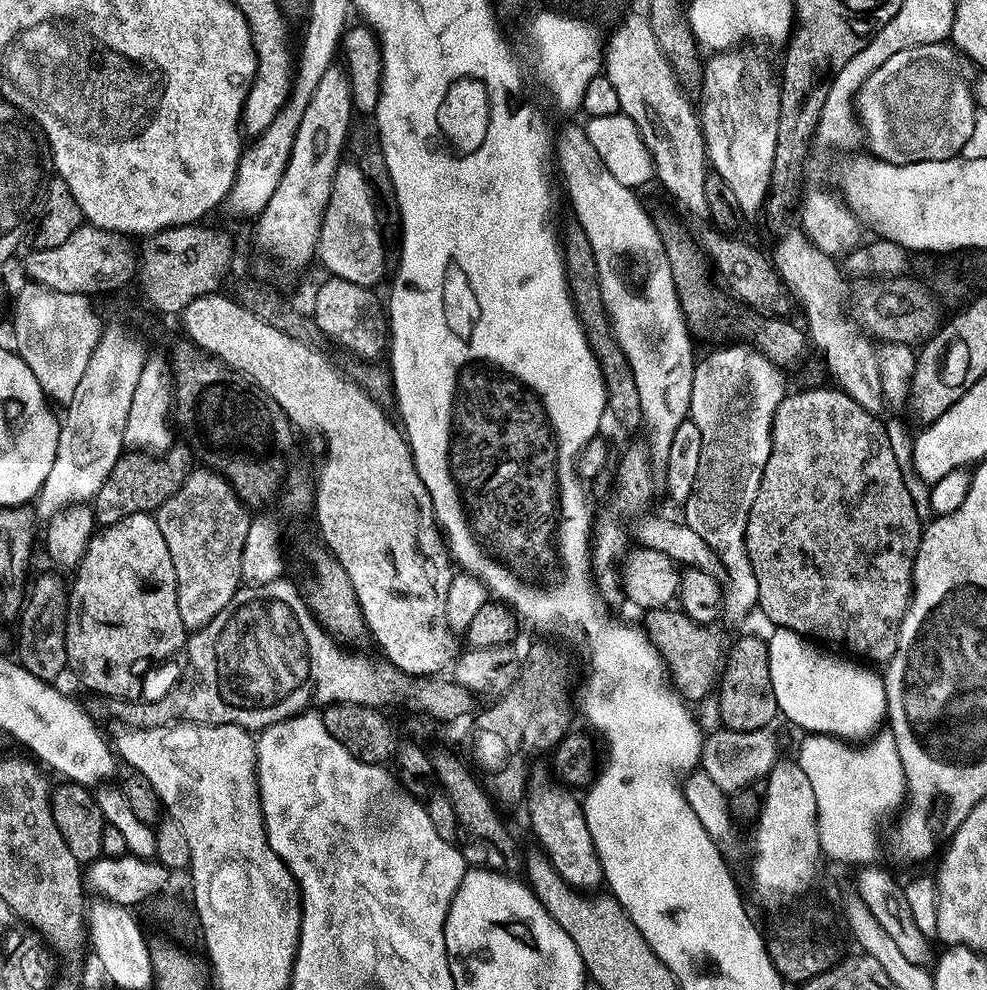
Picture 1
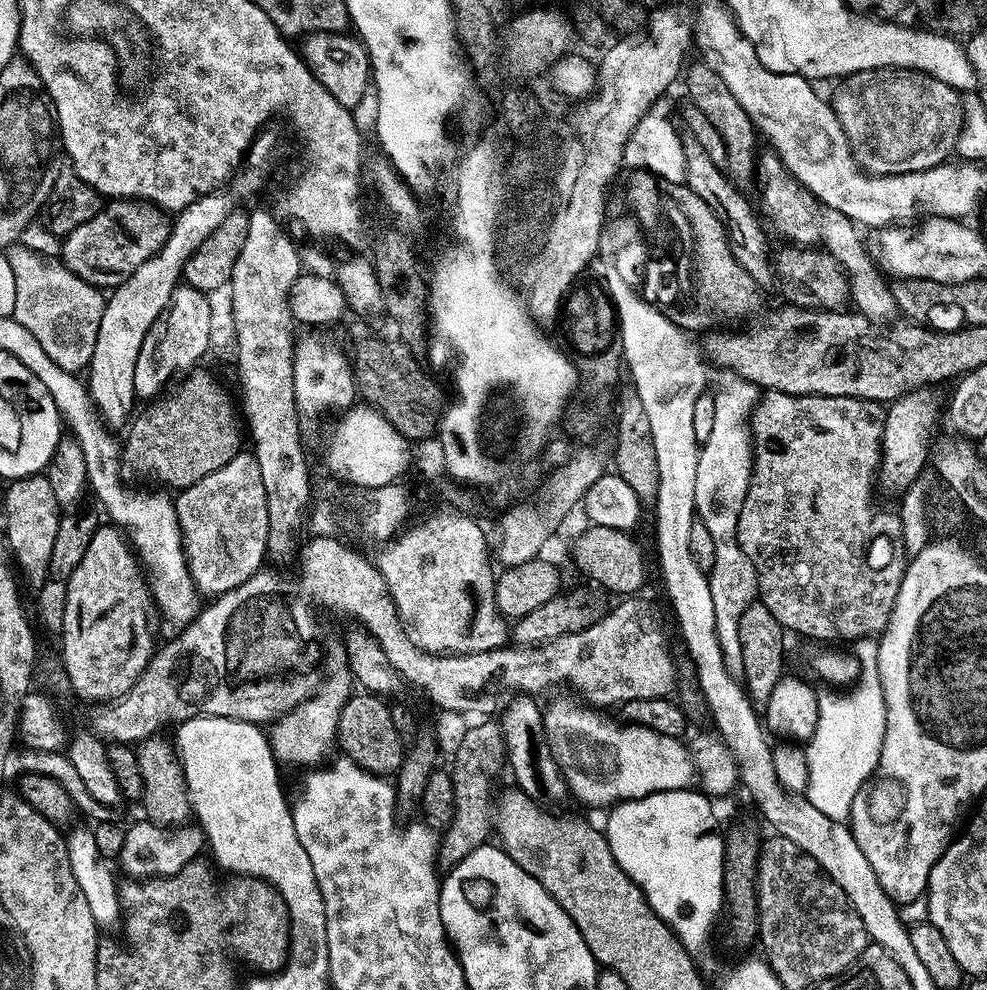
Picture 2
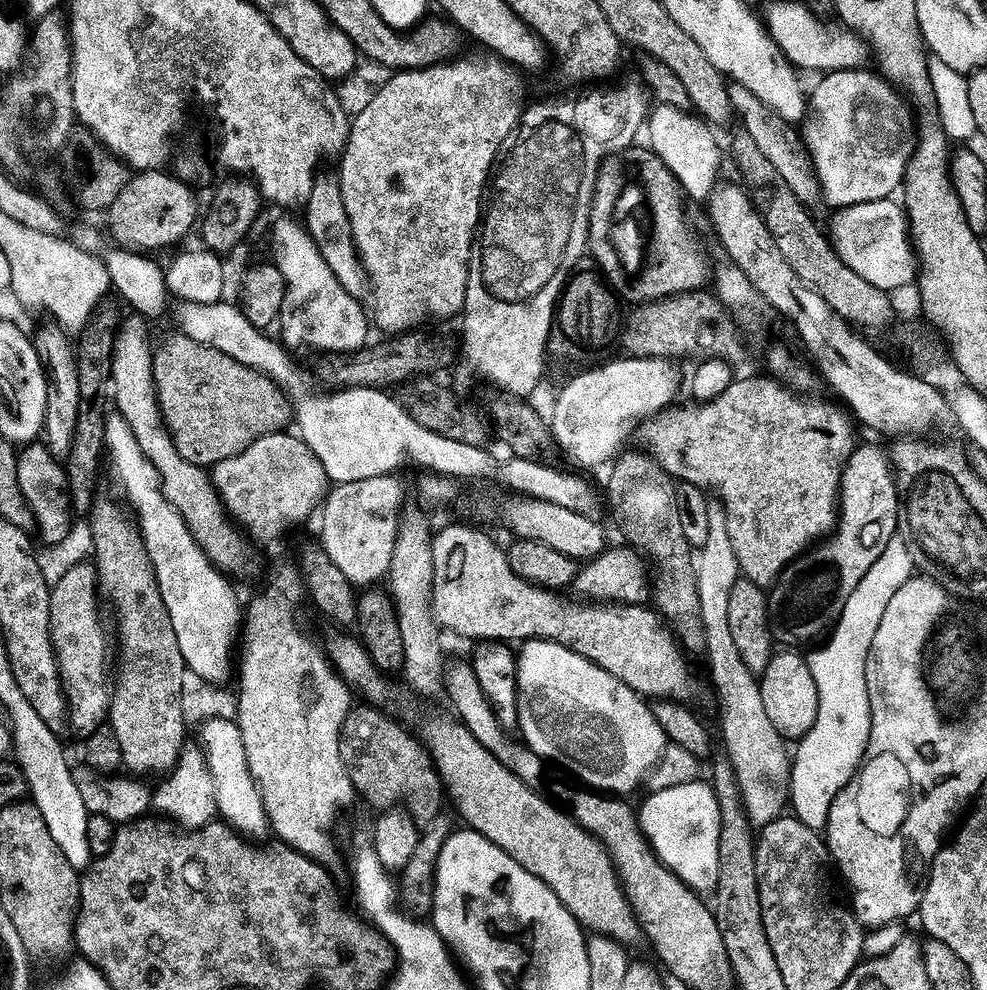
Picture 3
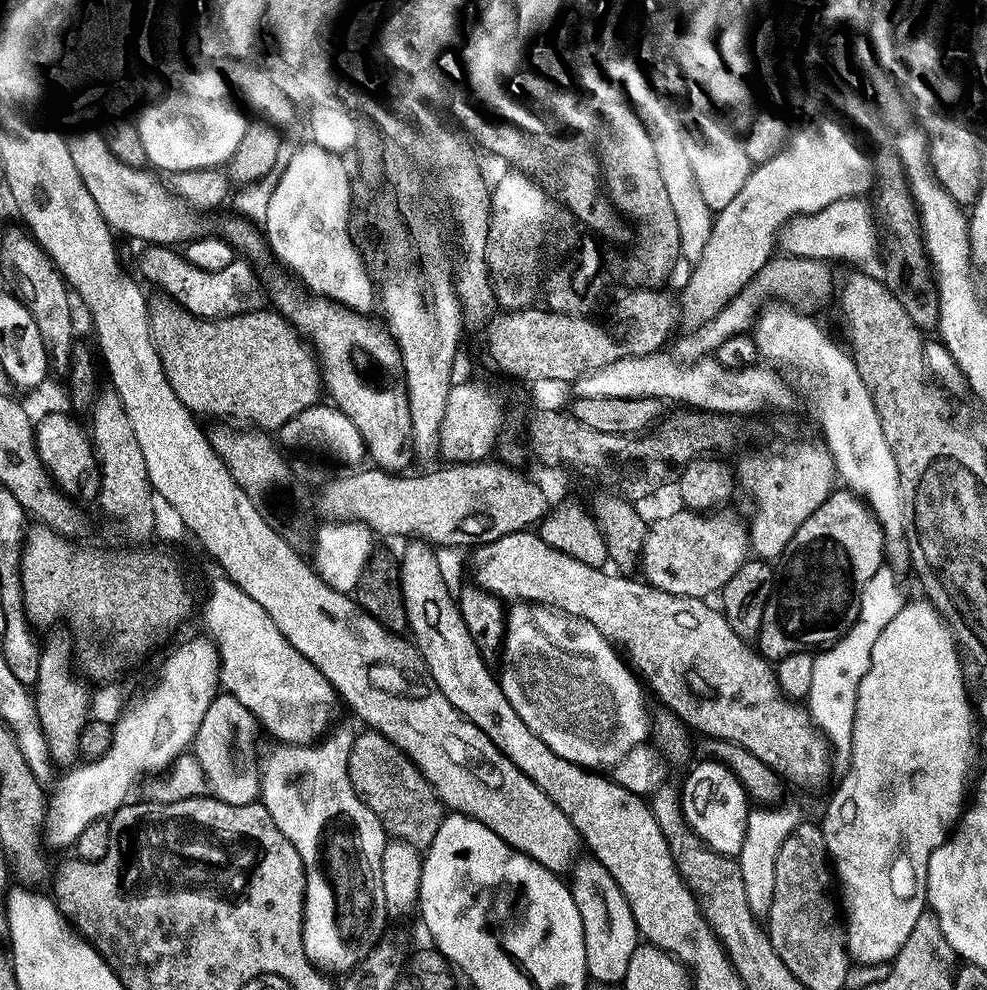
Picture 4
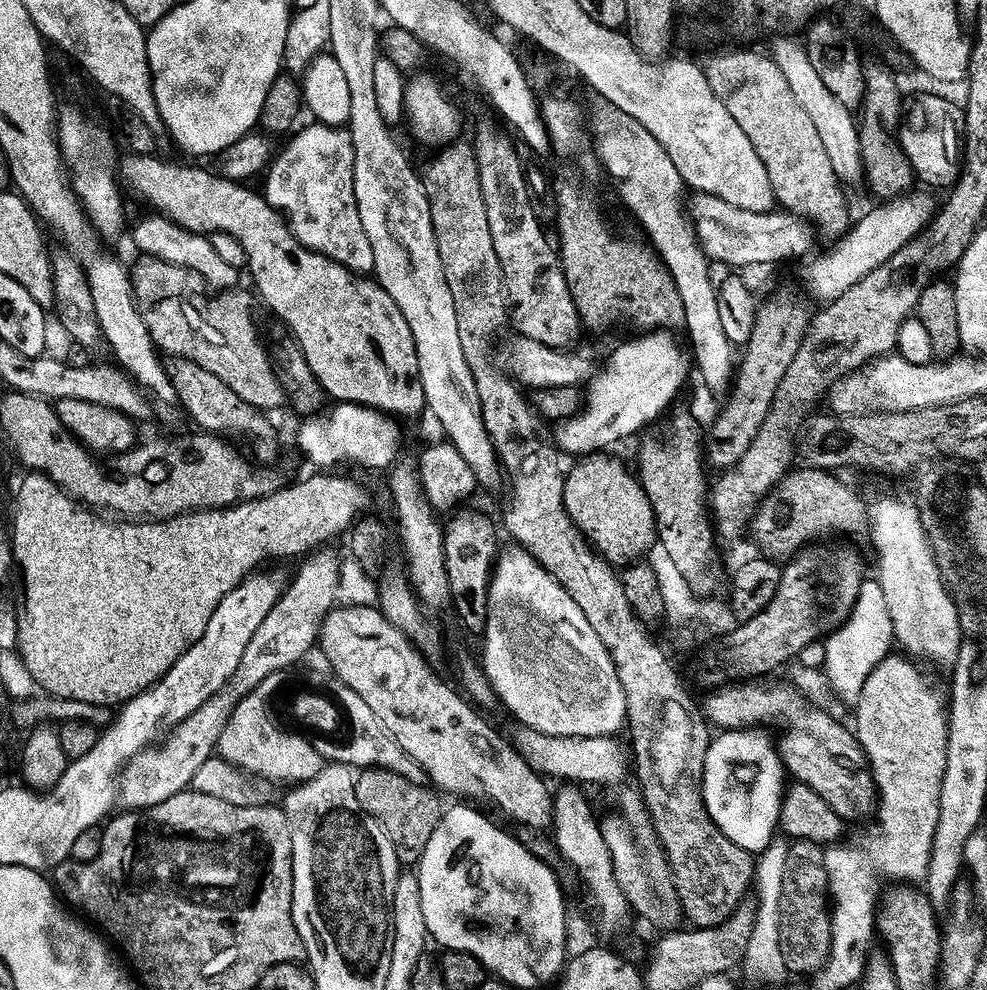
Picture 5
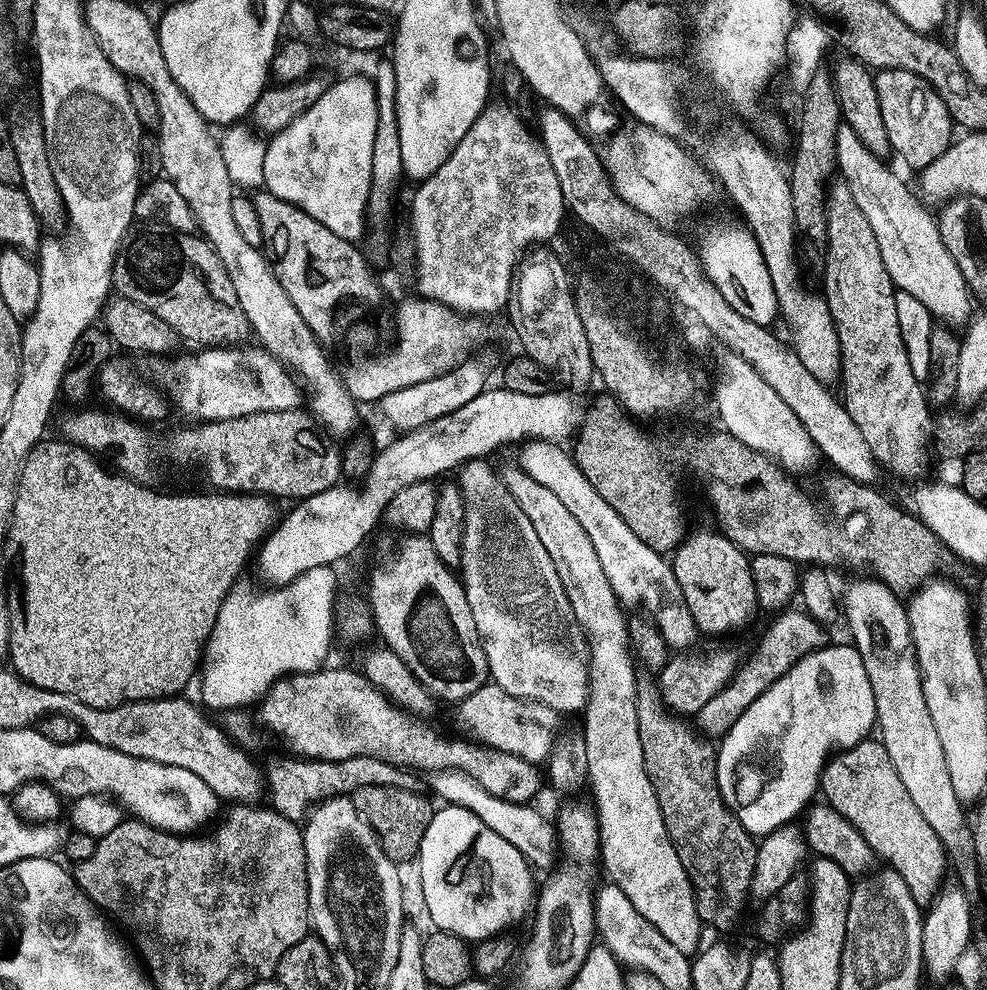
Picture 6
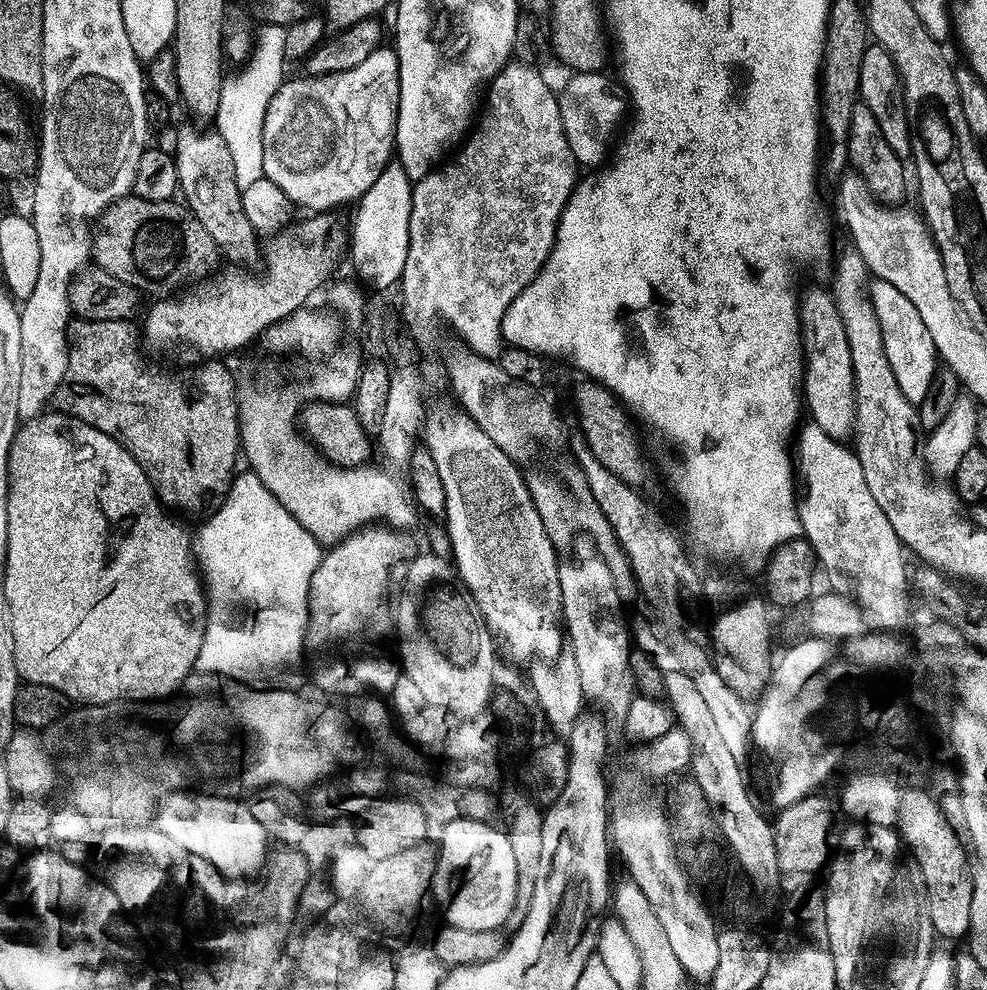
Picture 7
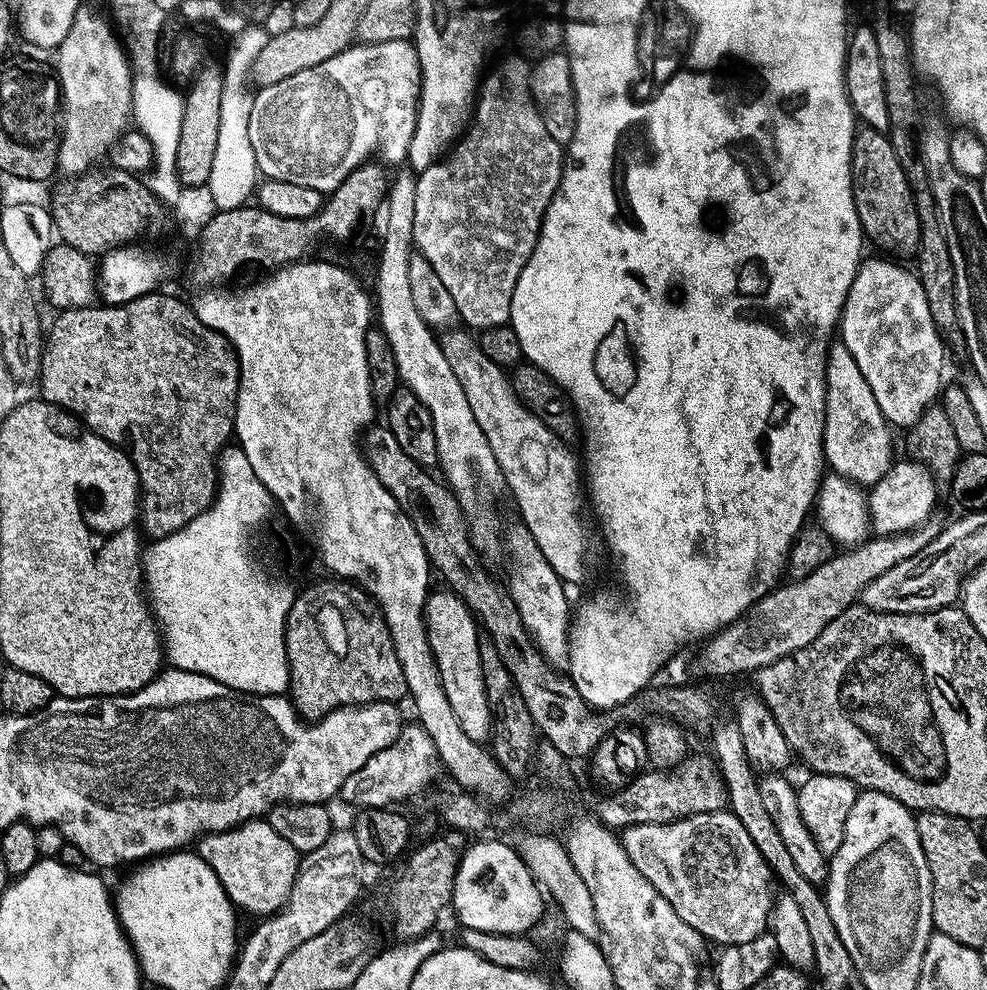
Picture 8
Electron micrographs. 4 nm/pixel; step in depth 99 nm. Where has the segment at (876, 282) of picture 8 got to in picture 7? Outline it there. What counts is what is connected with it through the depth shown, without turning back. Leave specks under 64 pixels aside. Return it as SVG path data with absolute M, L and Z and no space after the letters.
M873 279L867 285L868 299L872 301L872 309L877 315L878 326L881 327L886 359L894 370L898 386L907 400L920 405L930 387L931 380L938 371L938 357L934 342L930 342L930 334L926 330L926 322L922 322L922 314L914 310L910 298L902 294L890 282Z

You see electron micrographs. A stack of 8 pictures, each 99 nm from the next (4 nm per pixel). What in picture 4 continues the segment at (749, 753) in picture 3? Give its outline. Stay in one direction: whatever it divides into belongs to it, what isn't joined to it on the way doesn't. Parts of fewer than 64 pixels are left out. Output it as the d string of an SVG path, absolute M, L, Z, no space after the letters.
M758 806L749 811L747 822L744 825L743 844L740 847L739 856L736 858L739 868L742 870L747 904L750 906L751 912L758 918L765 917L769 912L770 901L774 894L774 867L777 862L778 850L781 849L785 838L796 829L803 819L796 806L768 807L772 806Z

